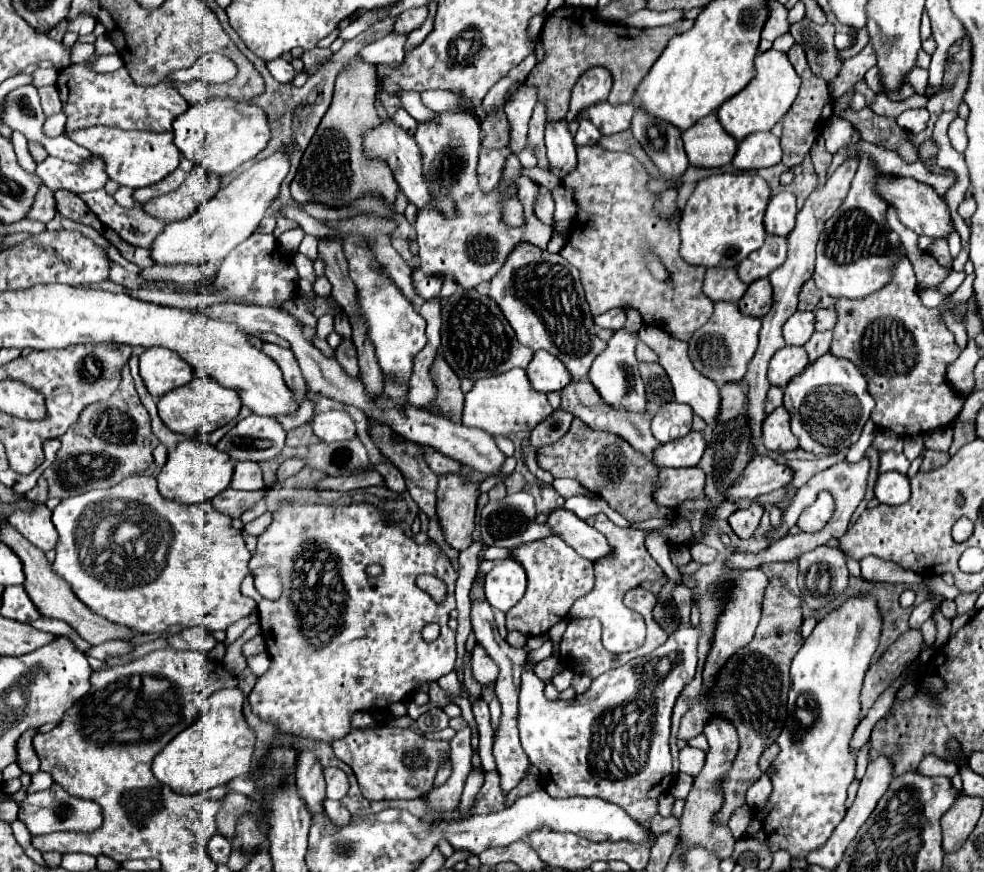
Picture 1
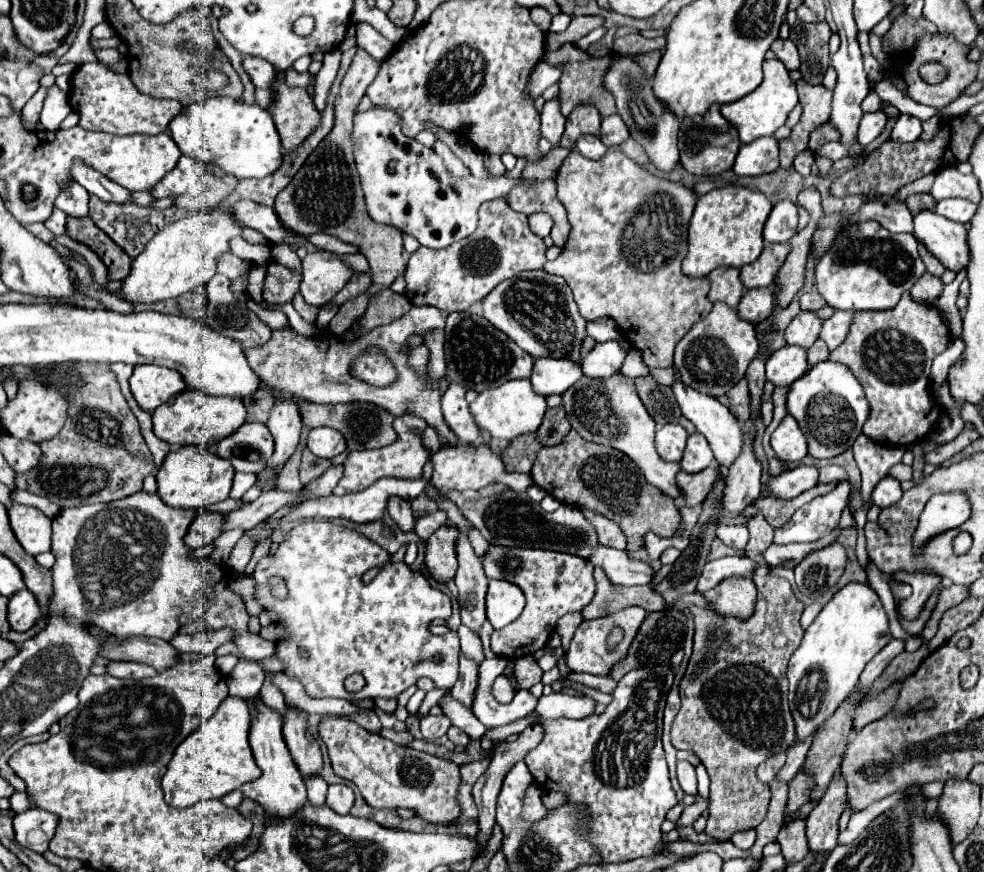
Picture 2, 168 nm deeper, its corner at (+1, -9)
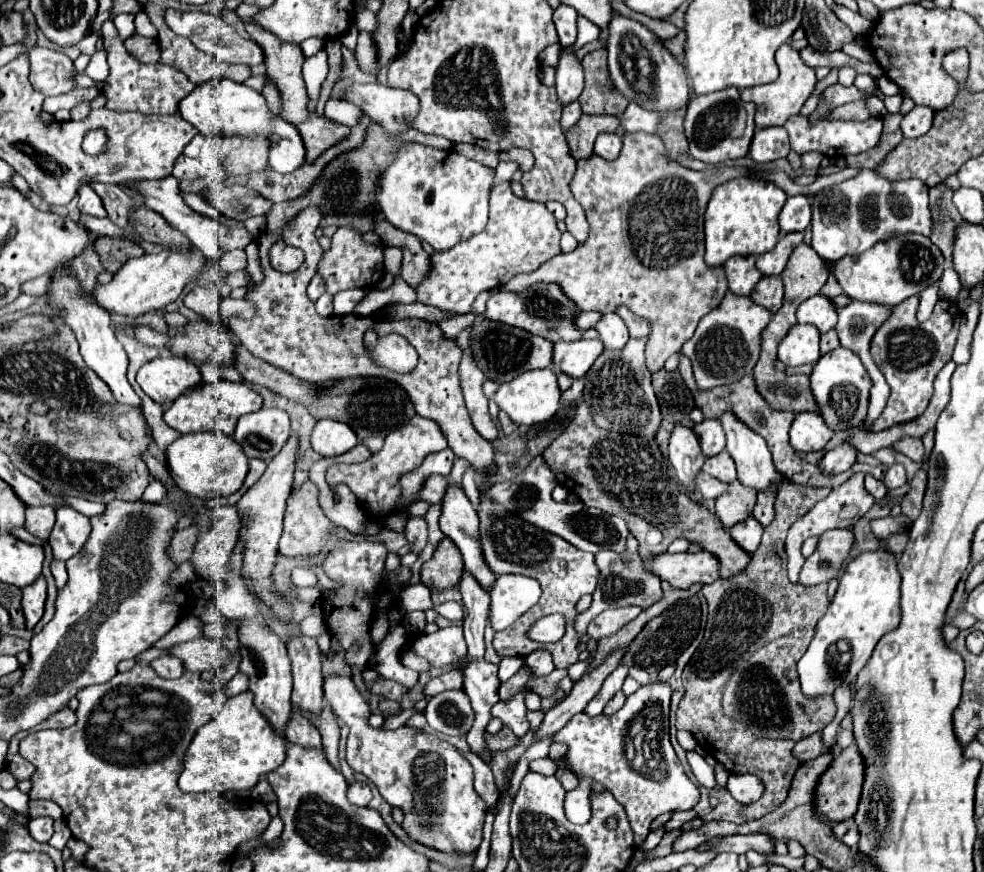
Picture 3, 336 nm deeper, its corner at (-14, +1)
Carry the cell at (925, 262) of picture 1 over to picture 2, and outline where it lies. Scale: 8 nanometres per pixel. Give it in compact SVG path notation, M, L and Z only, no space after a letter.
M928 272L910 290L914 302L932 302L934 296L940 296L940 292L942 292L942 282Z

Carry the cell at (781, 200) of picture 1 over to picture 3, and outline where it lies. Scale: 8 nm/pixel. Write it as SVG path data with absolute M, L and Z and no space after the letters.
M791 196L787 198L783 210L778 217L781 232L803 232L811 224L811 204L807 196Z

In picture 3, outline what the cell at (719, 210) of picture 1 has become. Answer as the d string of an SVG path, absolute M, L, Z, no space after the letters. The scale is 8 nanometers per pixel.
M735 178L713 190L705 212L705 262L707 266L723 266L723 262L735 254L751 256L773 250L779 240L777 214L781 212L787 194L767 180Z

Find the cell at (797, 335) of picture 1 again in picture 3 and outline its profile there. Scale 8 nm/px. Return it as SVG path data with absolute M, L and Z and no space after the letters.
M821 294L807 298L797 308L797 322L799 324L813 324L821 334L829 332L837 324L837 310L833 302Z

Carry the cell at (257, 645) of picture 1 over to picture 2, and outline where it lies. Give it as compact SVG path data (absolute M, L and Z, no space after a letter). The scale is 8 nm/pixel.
M242 660L234 666L234 670L228 676L228 692L230 696L248 700L260 692L262 682L264 682L262 668L256 662Z

